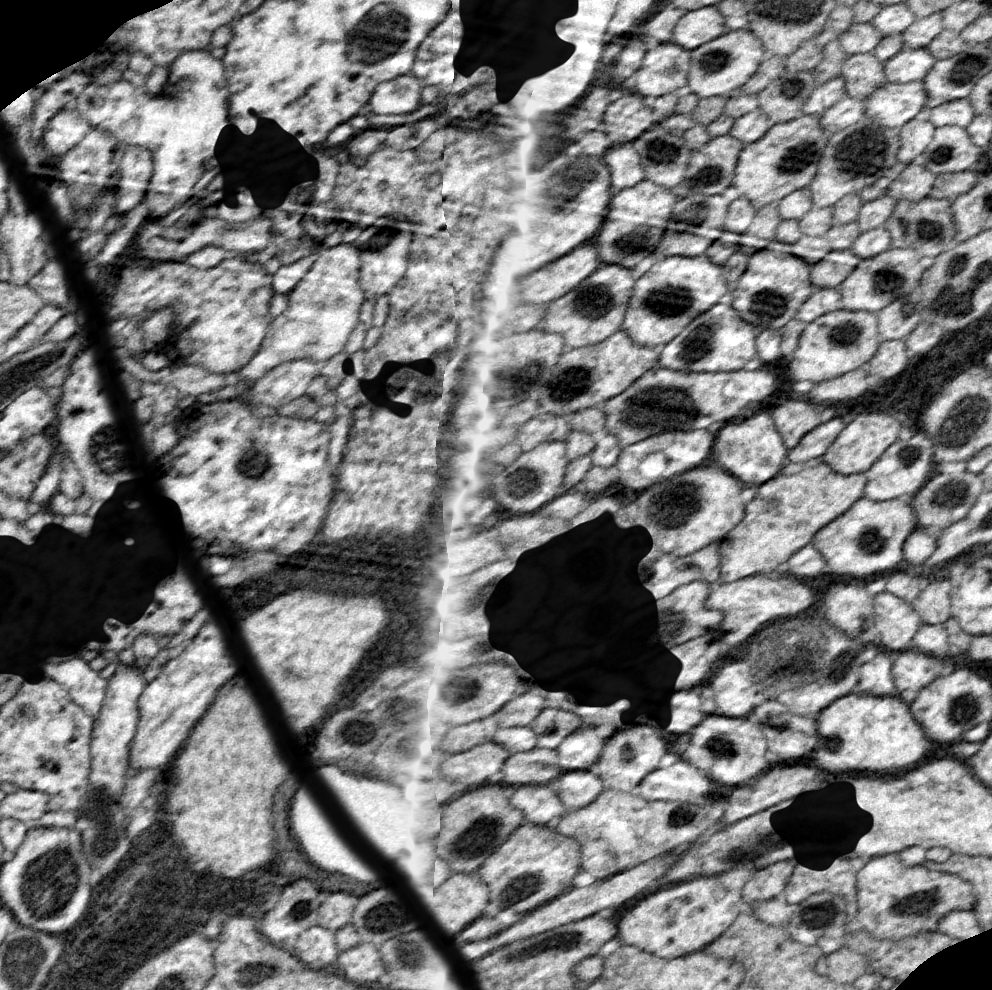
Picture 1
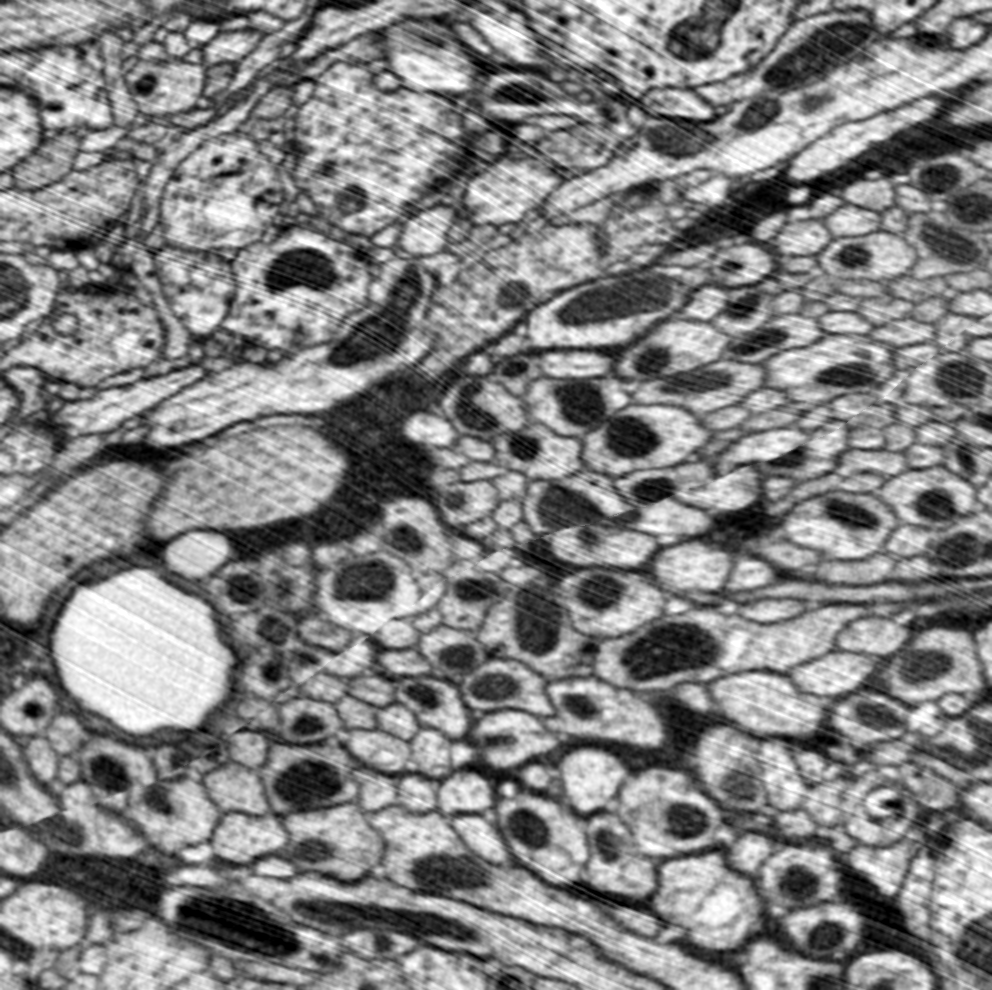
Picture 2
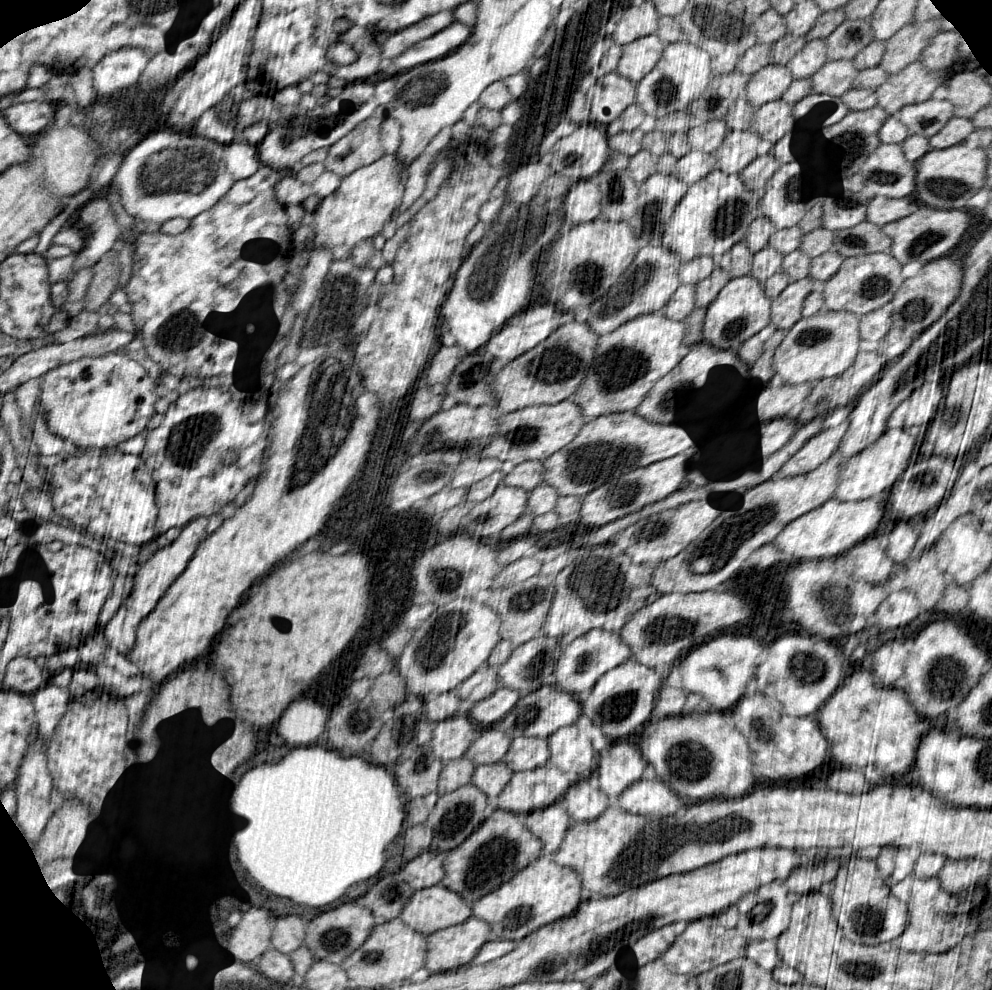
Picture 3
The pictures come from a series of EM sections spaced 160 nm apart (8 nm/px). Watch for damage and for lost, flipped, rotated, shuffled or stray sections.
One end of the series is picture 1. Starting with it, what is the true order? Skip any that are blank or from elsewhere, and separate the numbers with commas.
1, 2, 3

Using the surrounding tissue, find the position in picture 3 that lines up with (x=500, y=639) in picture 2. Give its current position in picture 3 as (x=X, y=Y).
(x=585, y=614)

